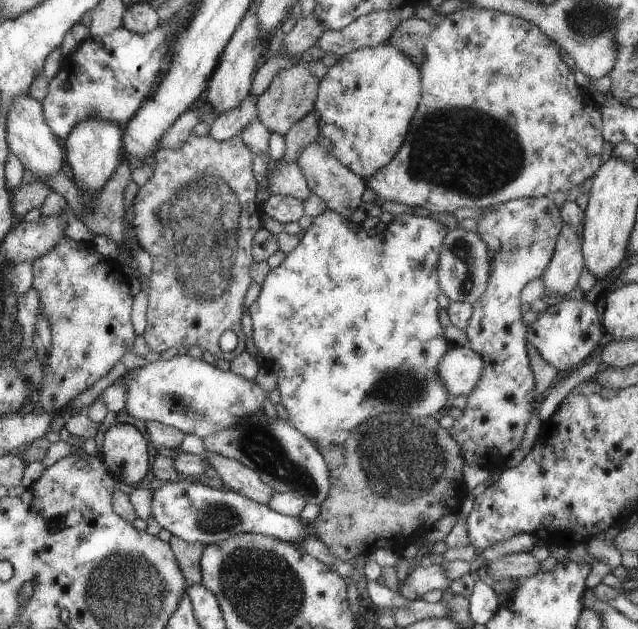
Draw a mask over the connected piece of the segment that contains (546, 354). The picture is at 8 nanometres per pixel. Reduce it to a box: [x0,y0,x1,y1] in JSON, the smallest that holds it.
[528,299,605,375]

